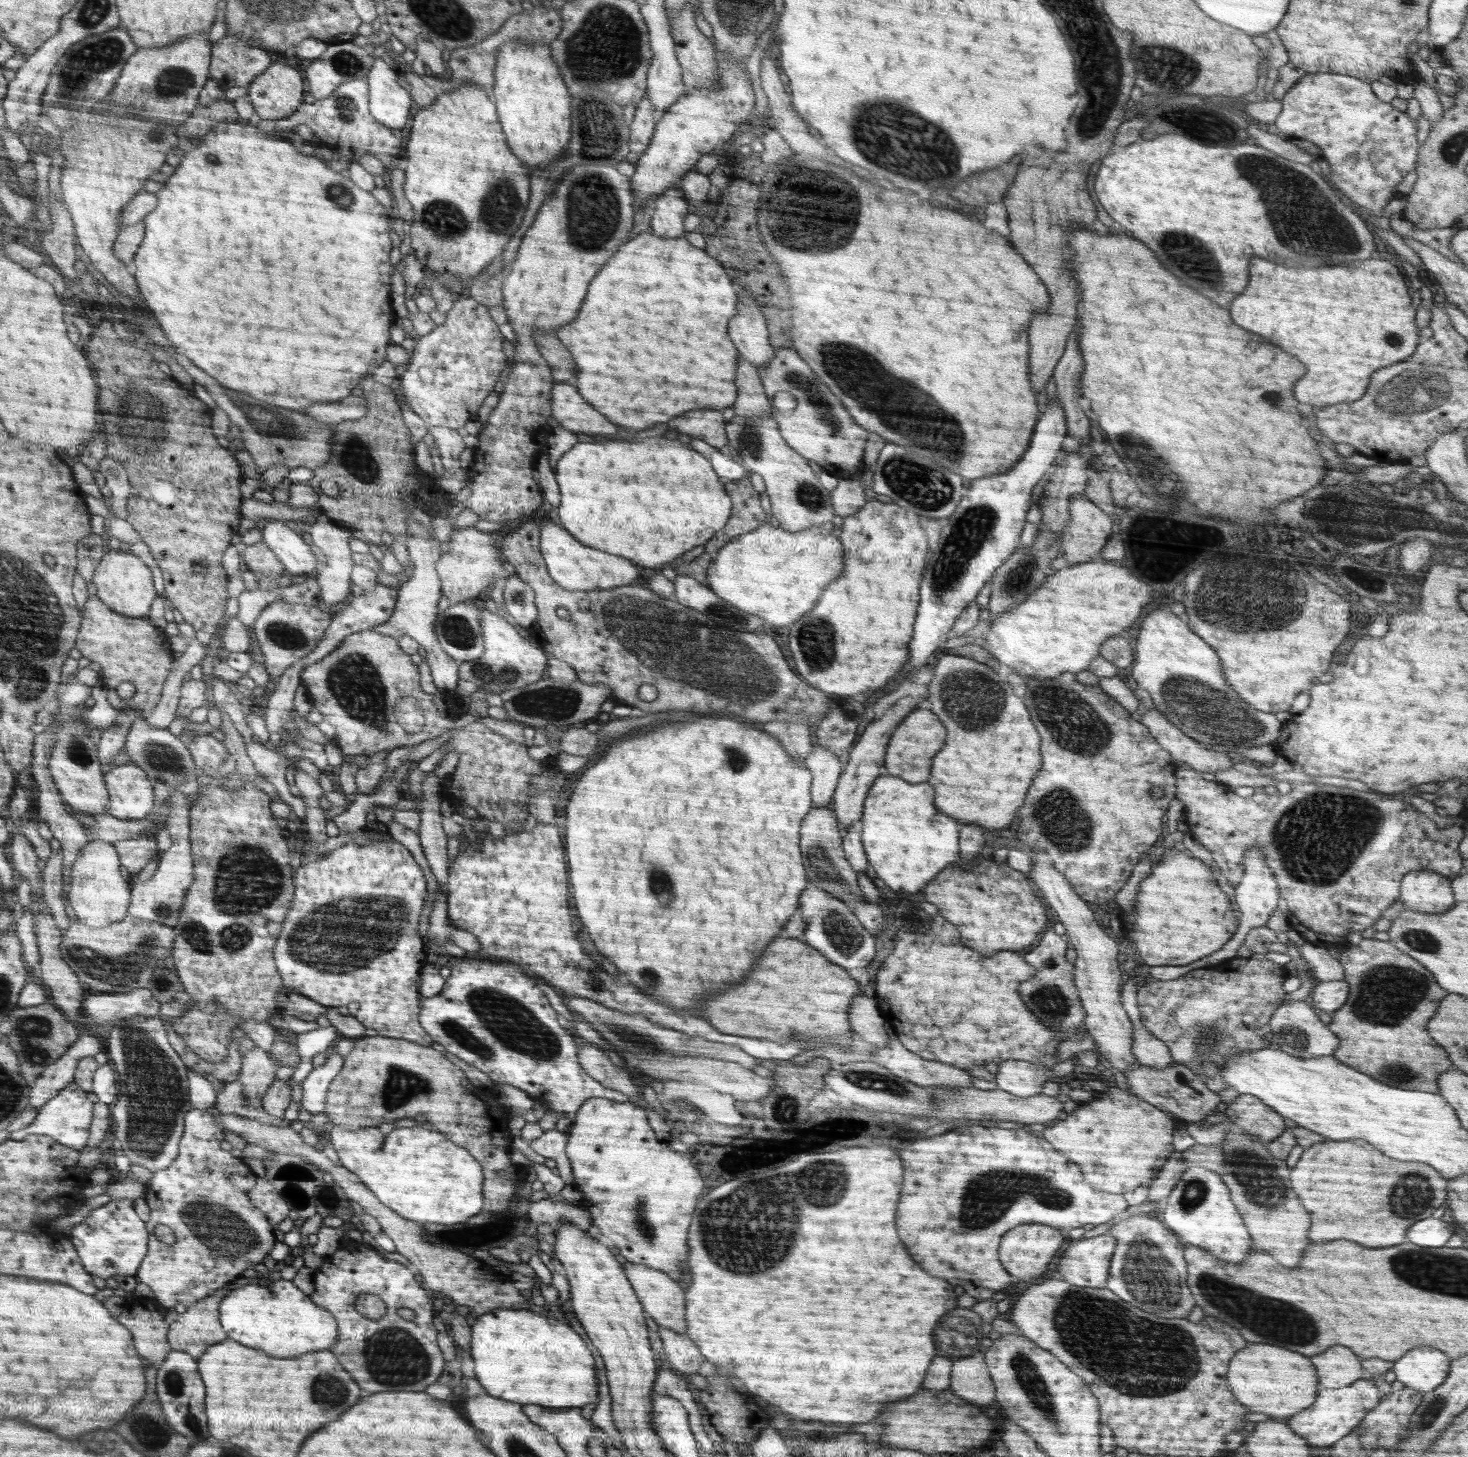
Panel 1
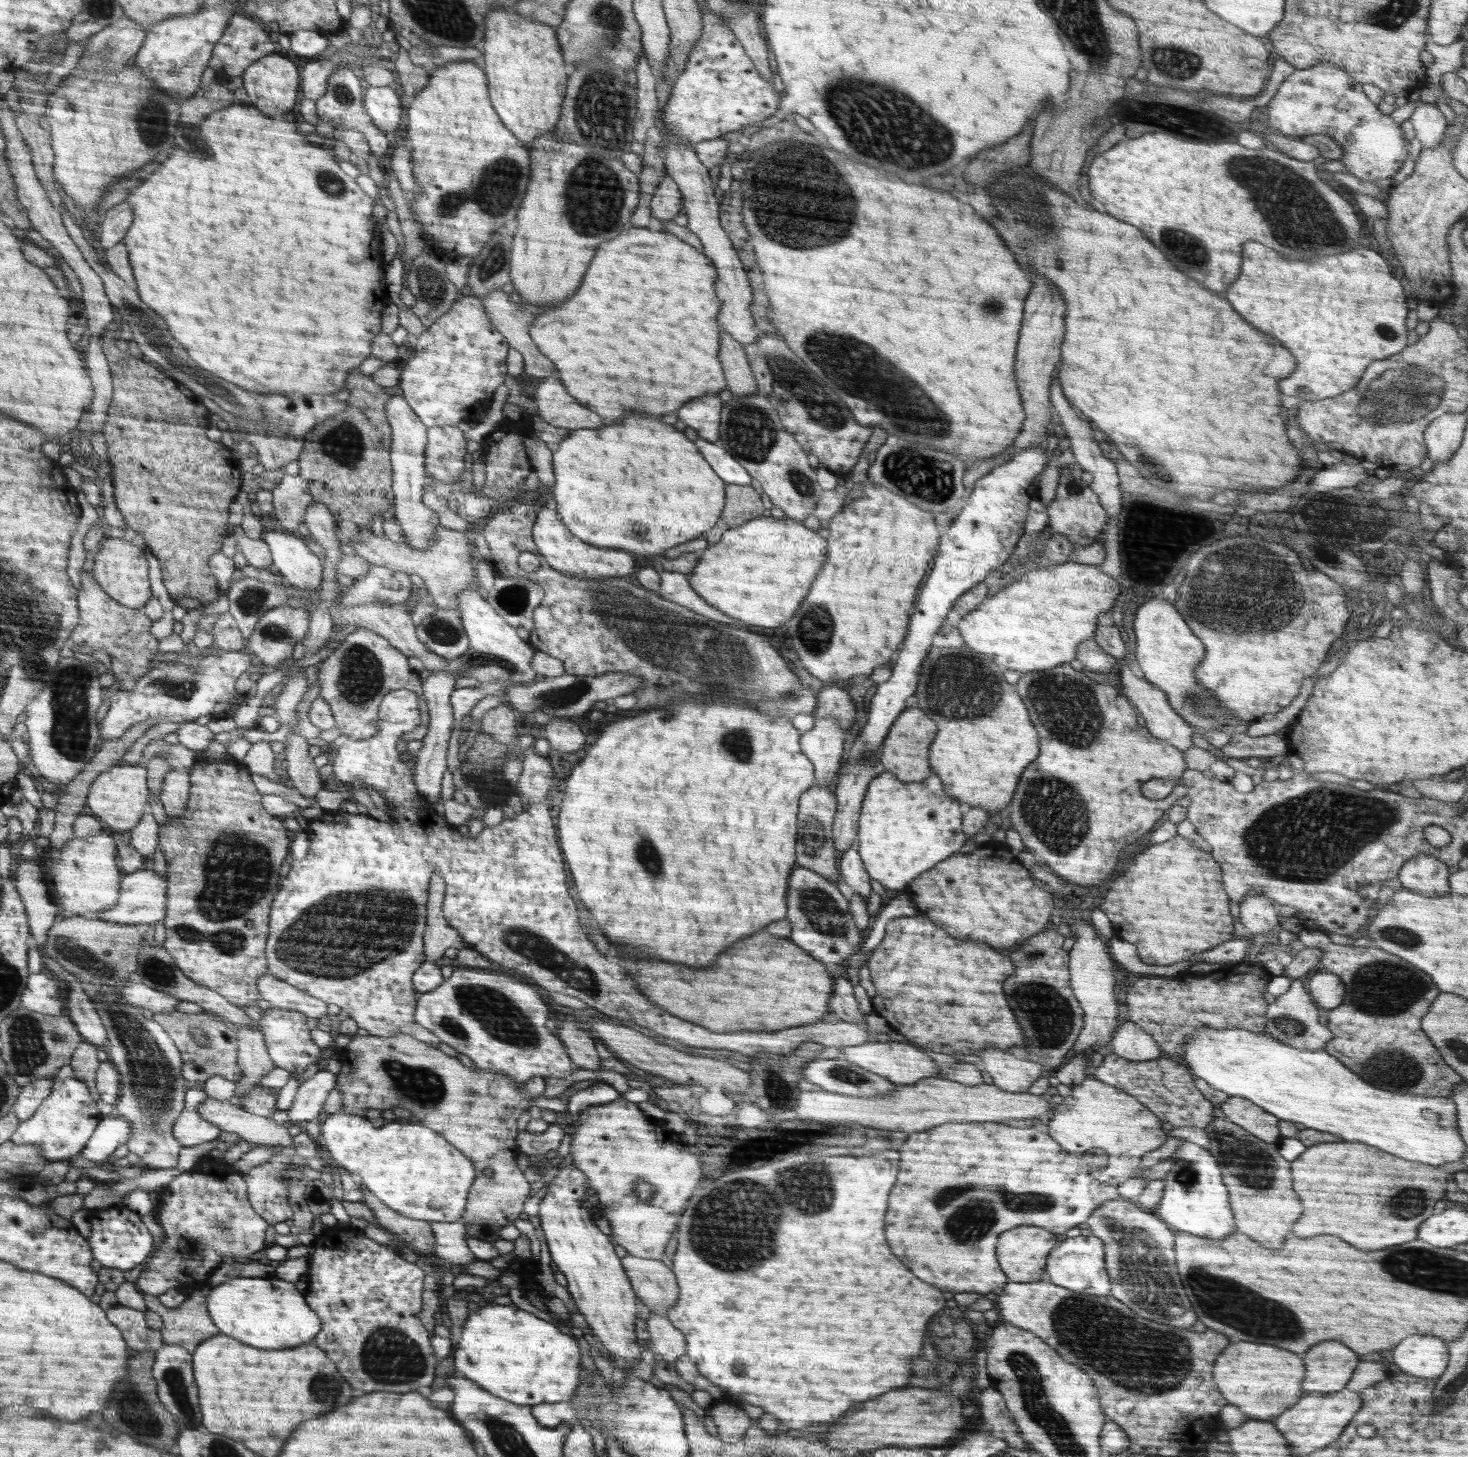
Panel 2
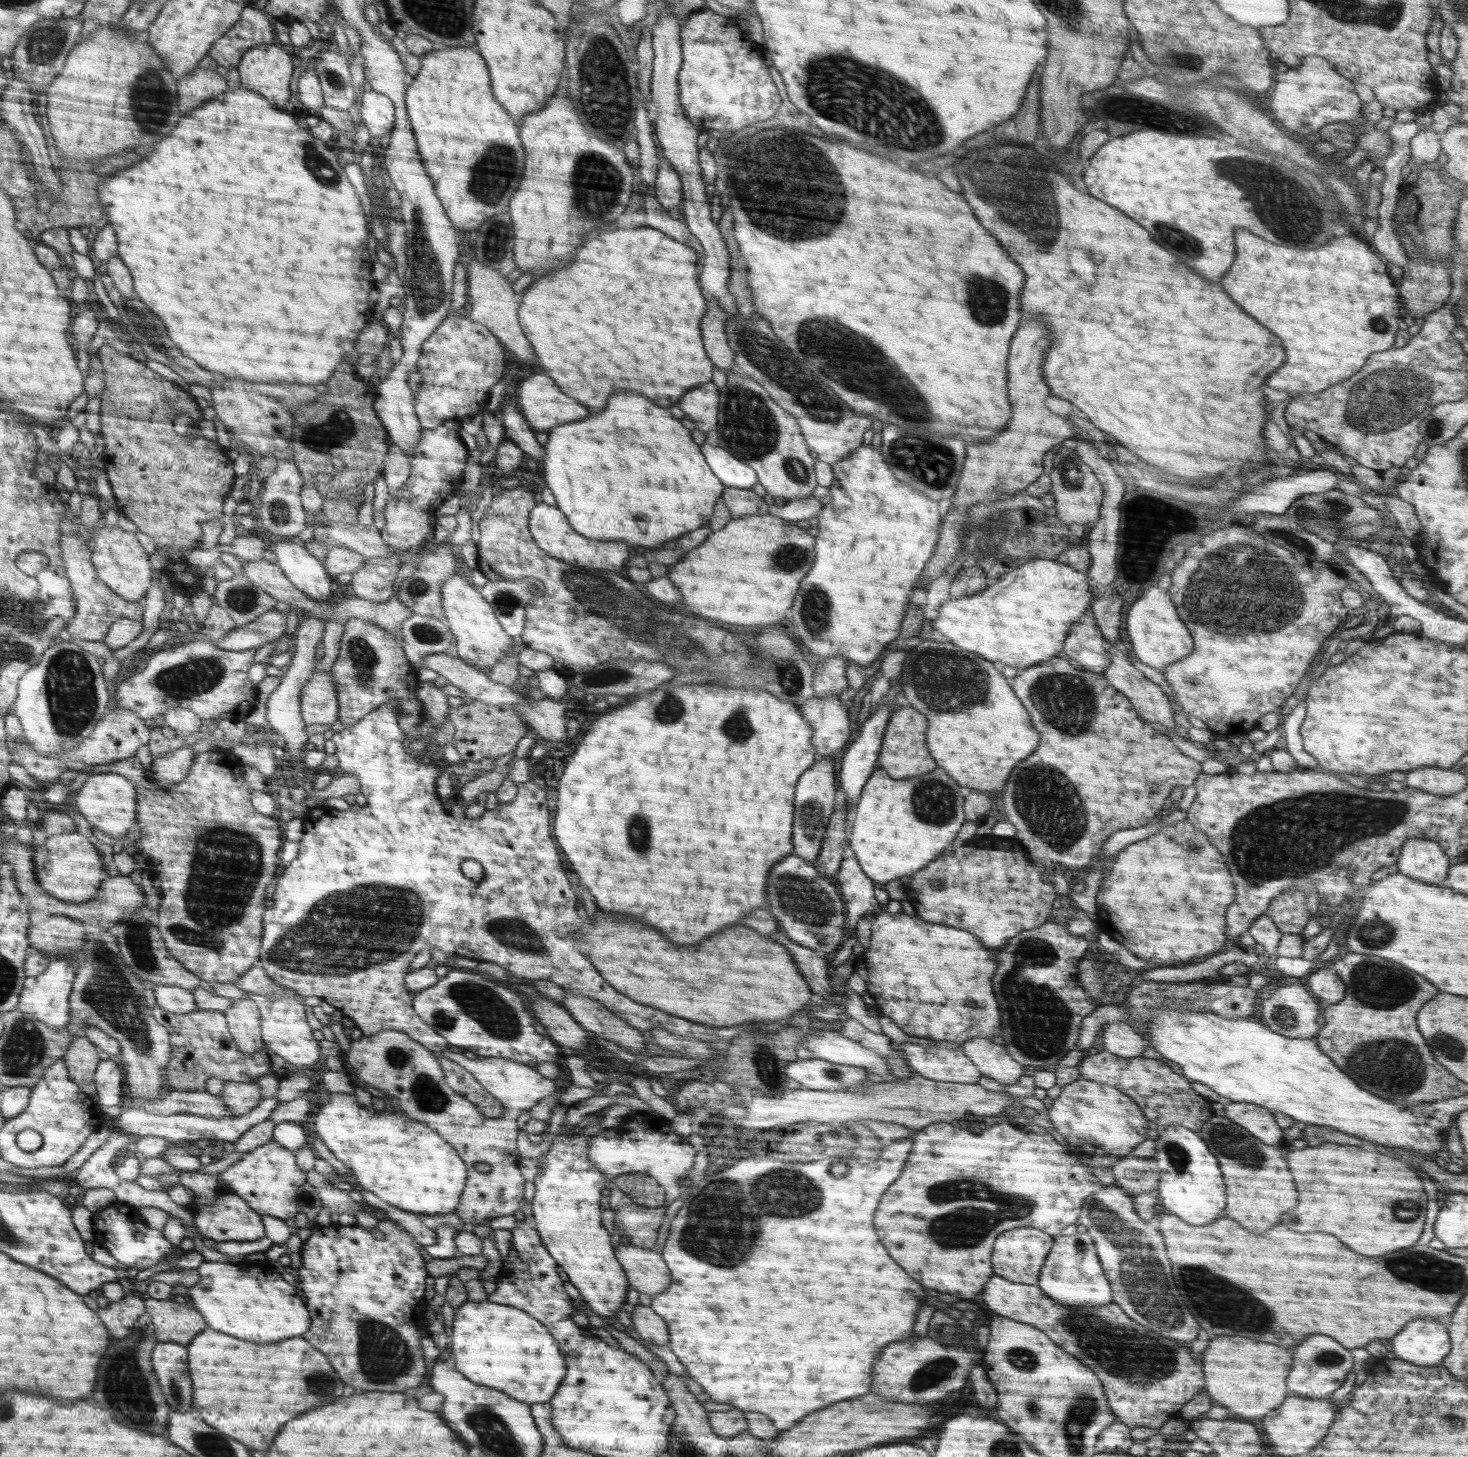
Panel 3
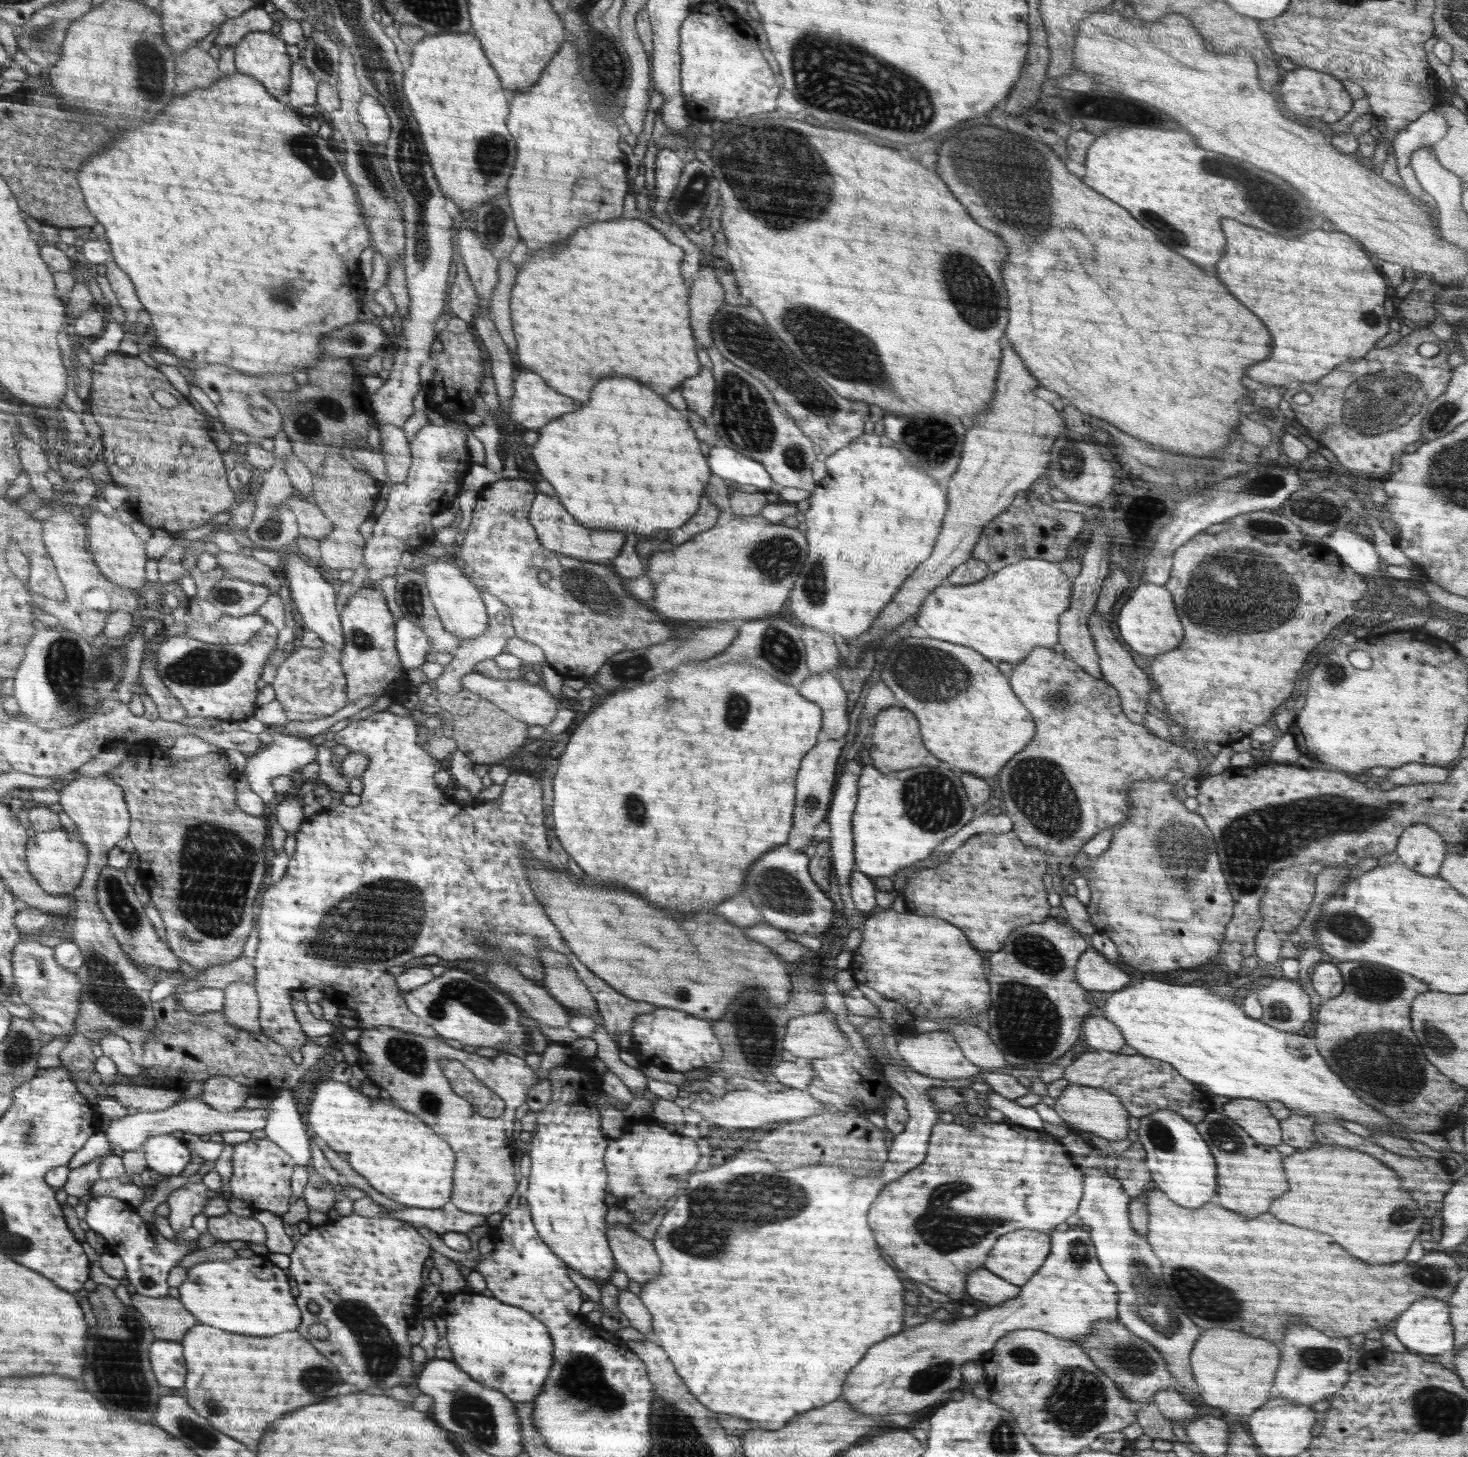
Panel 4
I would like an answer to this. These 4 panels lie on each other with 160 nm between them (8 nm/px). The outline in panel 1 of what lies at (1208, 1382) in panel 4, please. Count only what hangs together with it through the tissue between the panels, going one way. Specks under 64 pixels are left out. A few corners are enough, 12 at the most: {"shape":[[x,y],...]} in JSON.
{"shape":[[1272,1344],[1234,1354],[1238,1402],[1280,1420],[1314,1404],[1310,1358]]}

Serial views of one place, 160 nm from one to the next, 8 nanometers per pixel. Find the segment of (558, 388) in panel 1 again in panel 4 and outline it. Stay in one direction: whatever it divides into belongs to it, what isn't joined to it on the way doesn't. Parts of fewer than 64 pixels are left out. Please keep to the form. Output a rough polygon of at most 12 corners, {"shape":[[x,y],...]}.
{"shape":[[534,372],[512,383],[509,418],[528,430],[574,412],[578,404]]}

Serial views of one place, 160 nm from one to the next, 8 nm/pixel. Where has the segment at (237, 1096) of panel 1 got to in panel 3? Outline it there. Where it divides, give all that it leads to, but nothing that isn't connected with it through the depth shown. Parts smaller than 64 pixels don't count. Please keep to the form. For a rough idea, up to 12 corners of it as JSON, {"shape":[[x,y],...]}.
{"shape":[[252,997],[224,1012],[245,1054],[264,1047],[260,1008]]}

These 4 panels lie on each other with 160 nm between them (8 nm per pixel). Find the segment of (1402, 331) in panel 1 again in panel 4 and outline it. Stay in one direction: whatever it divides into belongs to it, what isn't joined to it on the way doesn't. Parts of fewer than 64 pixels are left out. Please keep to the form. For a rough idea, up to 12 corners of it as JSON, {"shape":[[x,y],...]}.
{"shape":[[1230,218],[1218,278],[1268,326],[1274,386],[1316,382],[1391,330],[1348,234]]}

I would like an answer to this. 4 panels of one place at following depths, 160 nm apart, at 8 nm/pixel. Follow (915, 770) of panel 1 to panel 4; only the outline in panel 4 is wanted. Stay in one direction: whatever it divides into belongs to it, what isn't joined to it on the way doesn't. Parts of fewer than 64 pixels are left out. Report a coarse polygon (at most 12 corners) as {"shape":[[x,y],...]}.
{"shape":[[882,709],[874,721],[873,766],[890,774],[938,766],[914,714]]}

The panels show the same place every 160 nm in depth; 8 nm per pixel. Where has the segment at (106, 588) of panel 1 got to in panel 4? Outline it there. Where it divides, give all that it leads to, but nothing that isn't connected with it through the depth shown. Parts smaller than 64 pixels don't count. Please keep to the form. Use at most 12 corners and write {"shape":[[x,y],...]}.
{"shape":[[92,507],[97,566],[118,586],[143,588],[144,542]]}

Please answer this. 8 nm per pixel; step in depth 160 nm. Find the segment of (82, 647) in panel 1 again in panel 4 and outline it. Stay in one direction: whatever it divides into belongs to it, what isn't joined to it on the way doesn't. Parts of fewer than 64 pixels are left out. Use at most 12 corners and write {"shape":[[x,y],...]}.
{"shape":[[72,512],[42,520],[66,601],[34,596],[60,627],[94,640],[110,613],[139,609],[86,550]]}

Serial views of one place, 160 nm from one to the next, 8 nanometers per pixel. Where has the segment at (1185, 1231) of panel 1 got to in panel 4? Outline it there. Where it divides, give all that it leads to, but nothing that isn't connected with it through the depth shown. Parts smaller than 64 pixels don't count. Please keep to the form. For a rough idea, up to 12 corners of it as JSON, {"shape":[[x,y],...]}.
{"shape":[[1170,1110],[1140,1119],[1152,1180],[1200,1208],[1216,1162],[1194,1124]]}

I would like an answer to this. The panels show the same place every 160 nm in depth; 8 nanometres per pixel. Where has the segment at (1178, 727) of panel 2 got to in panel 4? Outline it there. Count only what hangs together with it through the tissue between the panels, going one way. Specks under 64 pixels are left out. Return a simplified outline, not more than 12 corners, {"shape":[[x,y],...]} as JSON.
{"shape":[[1096,610],[1088,630],[1103,679],[1142,725],[1150,680]]}

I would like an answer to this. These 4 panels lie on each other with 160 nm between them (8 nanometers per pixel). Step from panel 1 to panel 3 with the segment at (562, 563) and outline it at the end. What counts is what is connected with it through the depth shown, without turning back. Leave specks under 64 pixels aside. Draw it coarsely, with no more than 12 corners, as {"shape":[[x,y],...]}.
{"shape":[[541,500],[530,513],[533,539],[546,554],[617,573],[626,542],[576,534],[558,508]]}

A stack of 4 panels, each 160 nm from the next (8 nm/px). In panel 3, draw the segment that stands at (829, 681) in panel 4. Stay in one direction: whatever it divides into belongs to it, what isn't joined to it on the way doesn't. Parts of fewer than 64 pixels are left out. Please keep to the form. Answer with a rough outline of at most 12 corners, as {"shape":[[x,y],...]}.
{"shape":[[840,694],[800,709],[812,723],[819,757],[838,754],[852,734]]}

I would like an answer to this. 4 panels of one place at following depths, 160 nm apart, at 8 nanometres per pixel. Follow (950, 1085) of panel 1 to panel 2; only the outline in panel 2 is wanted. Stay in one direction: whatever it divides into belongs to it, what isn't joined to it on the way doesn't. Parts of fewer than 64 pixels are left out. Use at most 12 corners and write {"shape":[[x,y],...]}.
{"shape":[[880,1039],[842,1050],[894,1085],[938,1077],[939,1066],[909,1043]]}

